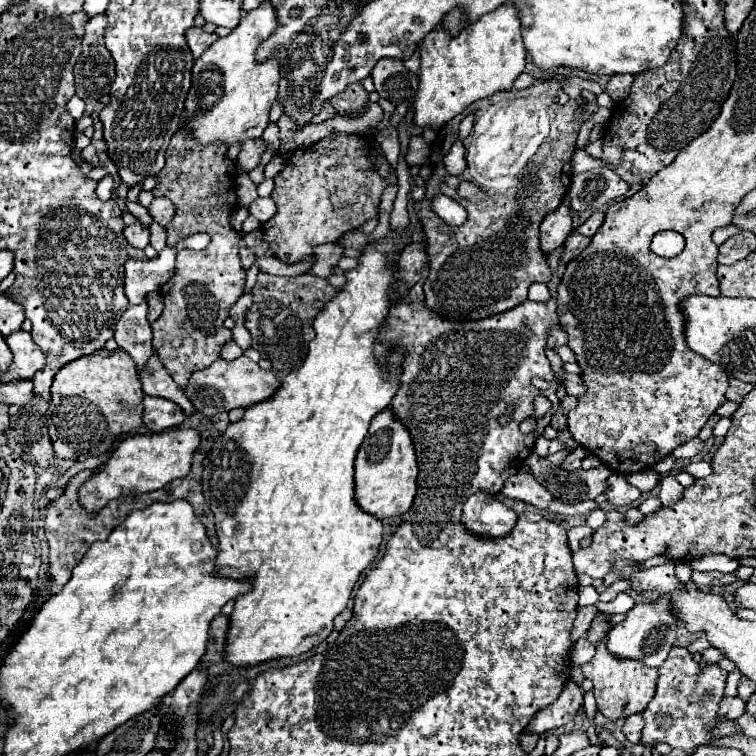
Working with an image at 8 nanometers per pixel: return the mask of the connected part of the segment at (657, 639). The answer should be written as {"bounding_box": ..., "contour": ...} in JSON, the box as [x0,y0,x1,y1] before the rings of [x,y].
{"bounding_box":[608,600,678,668],"contour":[[[658,600],[658,602],[644,602],[636,604],[628,614],[626,620],[616,624],[608,632],[608,652],[612,652],[616,658],[632,658],[638,662],[644,662],[650,668],[660,668],[662,662],[666,660],[670,648],[674,646],[676,640],[676,628],[678,620],[672,614],[672,608],[668,608],[668,600]]]}

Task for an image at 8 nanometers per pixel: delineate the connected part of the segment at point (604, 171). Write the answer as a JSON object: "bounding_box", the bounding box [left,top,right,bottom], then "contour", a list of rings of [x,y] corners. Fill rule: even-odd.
{"bounding_box":[570,168,630,212],"contour":[[[596,168],[582,174],[576,174],[572,178],[570,186],[570,198],[572,198],[572,210],[584,212],[584,210],[602,210],[610,204],[610,200],[618,200],[626,196],[630,186],[614,174],[614,170],[608,168]]]}

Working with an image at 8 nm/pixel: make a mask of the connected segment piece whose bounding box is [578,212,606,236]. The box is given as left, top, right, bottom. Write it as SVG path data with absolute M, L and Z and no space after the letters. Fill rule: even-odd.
M594 212L580 228L578 228L578 232L580 234L584 234L584 236L592 236L600 226L602 226L602 222L604 222L604 212Z

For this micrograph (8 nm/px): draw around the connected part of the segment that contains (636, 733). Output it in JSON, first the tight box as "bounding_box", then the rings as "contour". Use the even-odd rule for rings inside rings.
{"bounding_box":[624,714,644,744],"contour":[[[634,714],[630,718],[624,720],[624,736],[632,742],[632,744],[640,744],[640,734],[642,734],[642,728],[644,728],[644,718],[642,714]]]}

